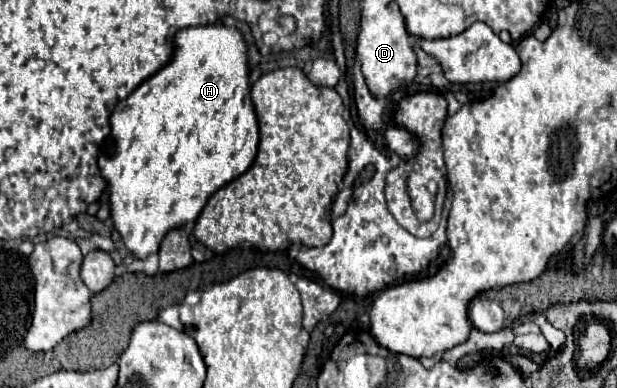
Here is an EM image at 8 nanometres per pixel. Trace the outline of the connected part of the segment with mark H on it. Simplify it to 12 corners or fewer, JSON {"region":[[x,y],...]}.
{"region":[[181,29],[99,169],[145,259],[257,155],[249,47]]}

